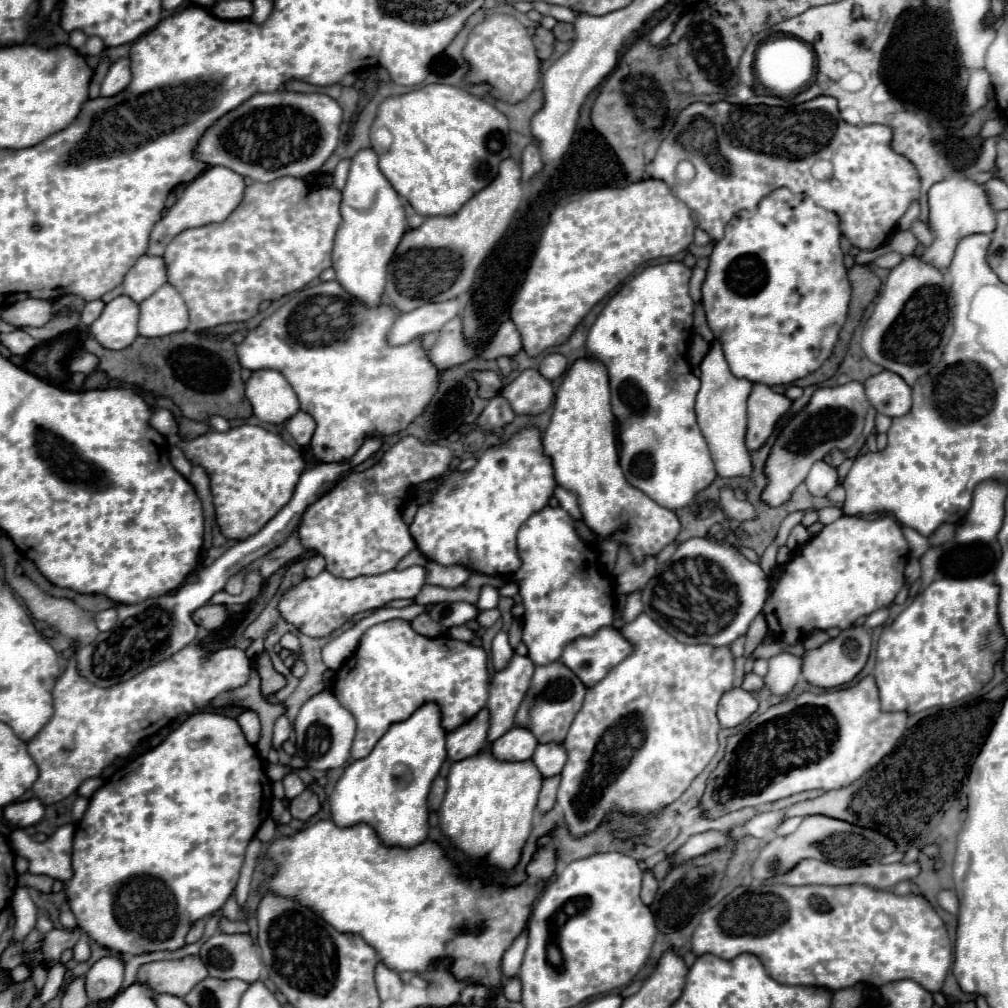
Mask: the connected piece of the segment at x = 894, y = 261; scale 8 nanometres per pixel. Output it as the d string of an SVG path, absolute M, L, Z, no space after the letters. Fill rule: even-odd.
M890 251L890 253L884 253L884 255L878 255L872 263L876 265L876 267L886 267L886 269L892 269L892 267L896 267L900 261L902 261L904 257L900 255L900 253L894 253L894 251Z

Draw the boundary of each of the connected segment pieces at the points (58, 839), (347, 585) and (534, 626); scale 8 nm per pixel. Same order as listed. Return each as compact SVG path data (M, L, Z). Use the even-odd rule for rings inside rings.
M62 825L44 843L38 843L24 829L16 829L10 835L10 847L16 855L28 859L28 873L48 875L52 879L72 879L72 839L74 825Z
M408 567L402 571L386 571L382 575L372 577L358 577L358 579L340 579L328 571L312 579L304 579L300 585L292 587L280 599L280 613L286 621L298 627L304 635L310 637L326 637L338 627L342 627L350 617L364 611L374 611L384 607L388 601L394 599L414 599L420 589L424 587L424 567Z
M544 507L534 513L518 531L518 551L522 567L512 575L524 599L524 635L528 657L536 665L554 663L564 647L576 637L590 637L614 621L612 583L598 569L598 555L580 541L572 527L572 517L562 507Z

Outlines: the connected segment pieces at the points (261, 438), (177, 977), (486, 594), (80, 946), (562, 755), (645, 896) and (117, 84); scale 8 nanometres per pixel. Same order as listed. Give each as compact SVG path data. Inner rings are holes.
M242 425L226 433L210 431L192 441L182 441L178 435L168 437L178 445L194 465L202 465L212 483L216 521L228 539L246 539L258 533L292 497L294 487L306 467L302 451L290 447L282 437L256 427Z
M196 955L172 961L154 961L140 965L138 969L138 983L148 985L152 993L170 993L176 997L184 997L196 983L206 977L208 971Z
M484 587L482 589L482 593L480 593L480 599L478 599L478 603L476 603L476 607L478 609L494 609L496 605L498 605L498 599L500 599L500 595L498 595L498 591L494 589L494 587Z
M82 933L80 941L74 947L74 961L88 961L90 959L90 937Z
M548 743L548 745L538 745L532 757L536 769L540 771L540 775L544 779L554 777L562 771L564 763L566 763L566 751L562 747L562 743Z
M646 871L644 873L644 881L642 881L642 901L646 903L646 905L650 905L652 901L654 901L654 895L656 895L656 891L658 891L658 881L654 879L654 875L650 873L650 871Z
M118 59L106 73L100 95L102 97L114 97L118 91L122 91L130 83L130 61L128 59Z

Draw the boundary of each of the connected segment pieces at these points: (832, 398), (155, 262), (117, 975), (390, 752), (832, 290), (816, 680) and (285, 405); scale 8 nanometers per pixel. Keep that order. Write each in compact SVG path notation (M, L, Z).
M850 381L846 385L838 385L832 389L818 389L812 395L812 401L804 411L794 415L782 429L774 443L774 449L766 461L766 475L768 475L768 487L762 493L762 499L778 507L786 503L792 495L792 491L806 479L810 467L822 459L826 453L830 453L834 447L838 449L850 449L856 439L862 435L864 417L870 403L864 395L864 385L858 381Z
M142 255L124 275L122 291L134 303L142 303L152 293L156 293L164 283L166 283L166 265L162 263L162 257Z
M104 957L86 973L86 995L92 1003L102 1003L114 997L124 981L124 963L116 957Z
M426 703L410 719L394 723L386 731L386 735L376 743L376 747L368 757L358 759L346 767L344 775L338 779L330 795L332 821L338 827L352 827L358 823L366 823L378 833L382 845L386 847L410 849L424 843L428 835L426 799L430 793L430 785L438 775L444 759L446 759L446 731L440 725L440 709L434 703Z
M786 187L770 193L756 213L740 211L726 227L722 241L714 245L702 305L708 325L722 345L730 371L736 377L762 385L790 385L816 371L832 353L848 313L850 283L840 249L840 223L832 211L818 205L816 197L798 195Z
M864 627L844 629L838 637L824 643L820 649L806 651L802 657L802 675L804 679L820 689L836 689L840 685L850 683L866 665L870 655L870 633Z
M254 371L246 383L246 397L260 421L282 425L300 409L290 383L278 371Z

